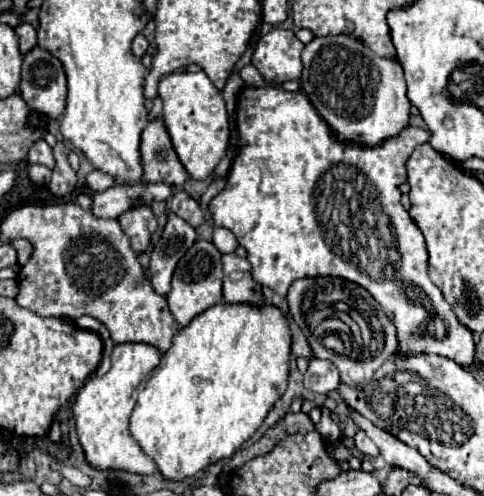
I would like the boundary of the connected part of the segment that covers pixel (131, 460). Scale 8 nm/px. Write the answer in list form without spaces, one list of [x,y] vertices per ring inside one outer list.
[[[122,343],[112,349],[112,367],[104,377],[90,377],[76,393],[72,415],[76,435],[84,449],[84,457],[94,469],[114,469],[136,475],[154,473],[154,461],[140,449],[128,433],[128,419],[136,405],[136,389],[140,381],[160,363],[160,353],[146,343]]]

